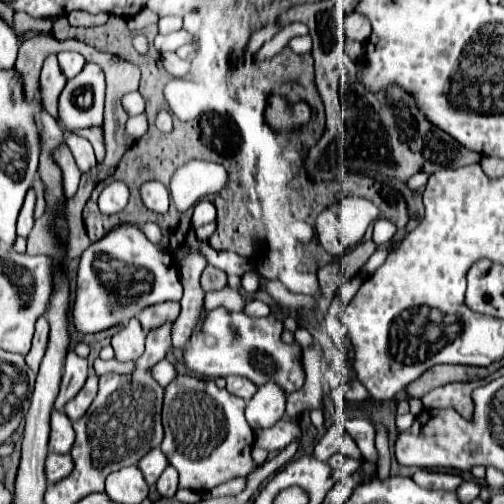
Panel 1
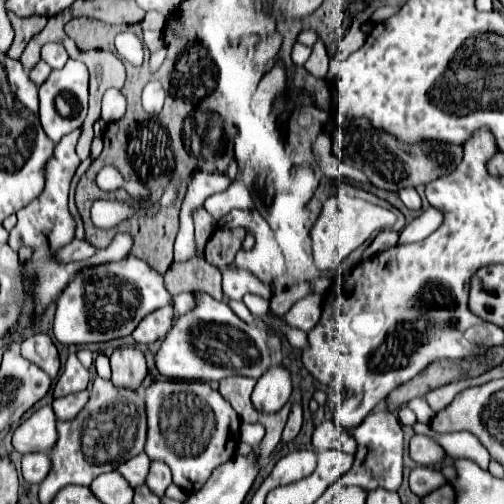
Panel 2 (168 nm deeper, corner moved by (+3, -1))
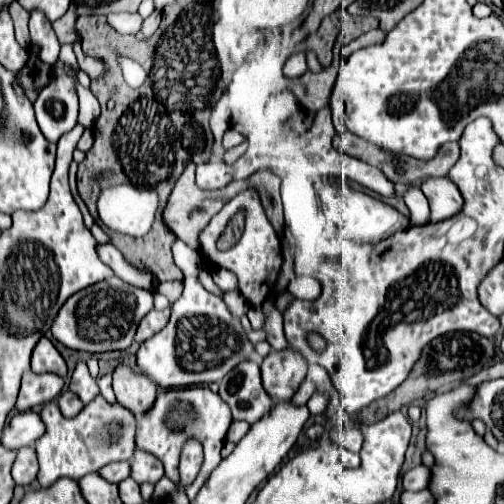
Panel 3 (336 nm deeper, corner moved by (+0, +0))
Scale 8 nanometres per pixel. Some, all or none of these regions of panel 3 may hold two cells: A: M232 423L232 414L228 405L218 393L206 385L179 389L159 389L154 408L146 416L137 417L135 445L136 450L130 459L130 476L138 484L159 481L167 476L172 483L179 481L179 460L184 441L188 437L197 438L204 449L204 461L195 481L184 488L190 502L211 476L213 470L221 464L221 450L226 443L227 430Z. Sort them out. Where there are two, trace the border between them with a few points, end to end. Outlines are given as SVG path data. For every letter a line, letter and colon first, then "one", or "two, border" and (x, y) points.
A: two, border (136, 450), (142, 449), (150, 452), (163, 466), (165, 475)

